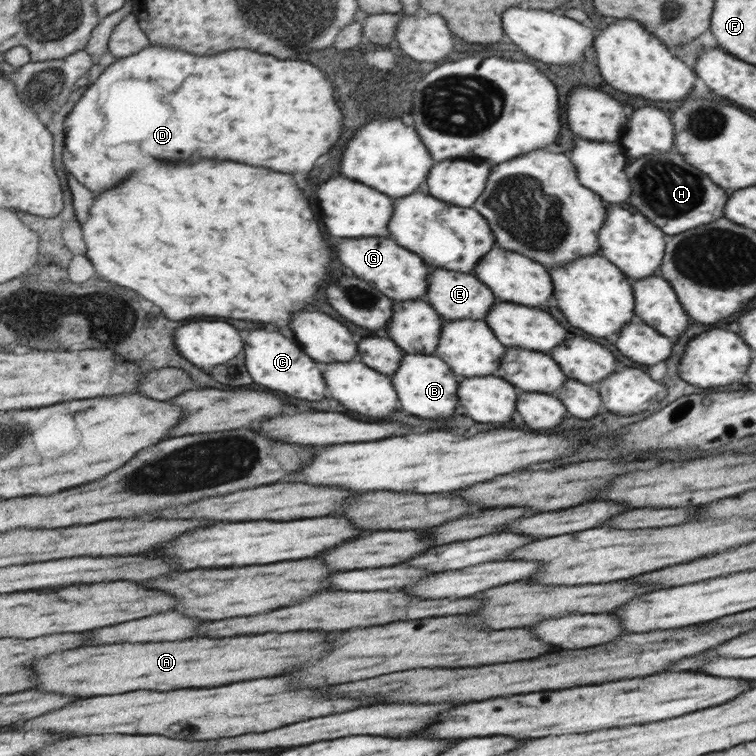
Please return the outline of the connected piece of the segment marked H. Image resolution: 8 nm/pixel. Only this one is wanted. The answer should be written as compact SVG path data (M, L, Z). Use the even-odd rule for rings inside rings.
M669 150L662 154L629 159L626 168L626 174L634 186L634 193L628 203L661 227L667 236L715 222L725 216L726 202L729 202L730 192L719 187L709 175L698 170L698 167L684 160L682 154Z

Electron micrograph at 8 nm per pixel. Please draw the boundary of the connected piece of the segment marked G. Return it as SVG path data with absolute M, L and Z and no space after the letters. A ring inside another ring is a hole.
M390 236L344 238L338 244L338 258L346 264L356 278L362 278L377 287L394 302L416 301L425 298L430 282L430 266L414 251L408 250Z

